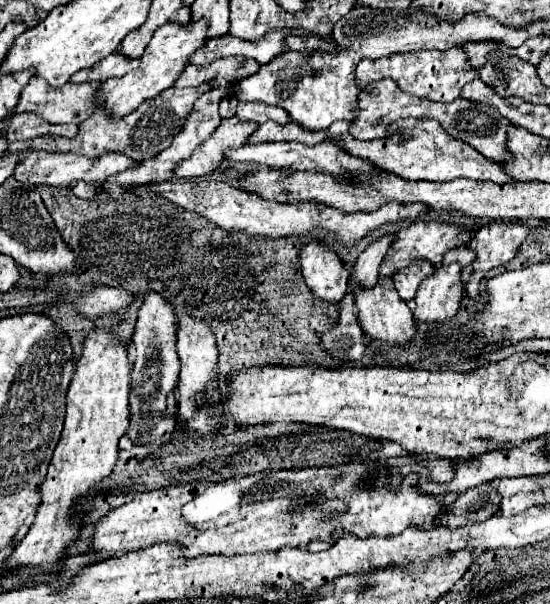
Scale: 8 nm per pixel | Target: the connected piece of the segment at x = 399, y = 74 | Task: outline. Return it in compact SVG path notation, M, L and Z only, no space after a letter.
M459 47L447 51L415 51L415 53L395 53L381 59L363 59L355 69L357 85L361 91L371 89L373 83L389 77L393 79L405 93L429 99L429 101L443 101L449 103L461 95L465 83L477 79L477 73L465 63L465 53Z

